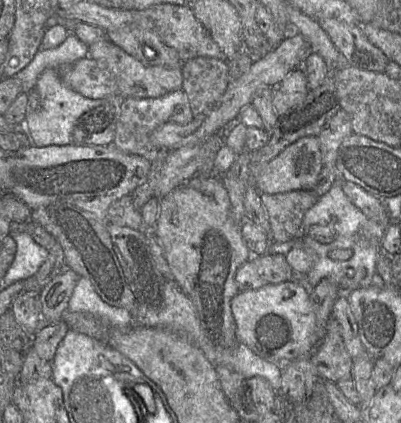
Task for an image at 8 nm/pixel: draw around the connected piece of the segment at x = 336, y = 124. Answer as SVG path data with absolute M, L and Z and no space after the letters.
M343 109L338 110L317 136L324 167L336 166L339 147L352 133L350 116Z

